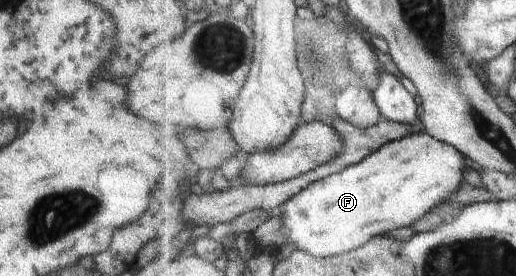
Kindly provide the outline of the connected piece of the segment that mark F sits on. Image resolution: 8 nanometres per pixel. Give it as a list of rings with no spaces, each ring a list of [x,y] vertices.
[[[427,131],[384,145],[360,164],[315,182],[284,204],[281,217],[288,243],[295,245],[296,250],[324,258],[358,250],[368,241],[395,229],[413,227],[429,212],[449,201],[466,184],[463,175],[467,169],[465,156],[454,145],[433,137]]]

